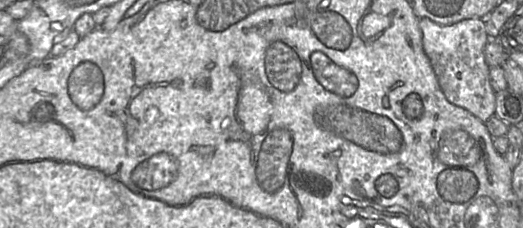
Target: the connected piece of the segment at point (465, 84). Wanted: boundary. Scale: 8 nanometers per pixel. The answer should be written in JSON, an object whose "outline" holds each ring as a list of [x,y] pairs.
{"outline":[[[420,18],[418,25],[423,49],[447,100],[485,123],[495,114],[496,95],[490,85],[489,66],[484,56],[484,48],[490,41],[485,19],[469,18],[451,25],[440,25],[428,18]]]}

